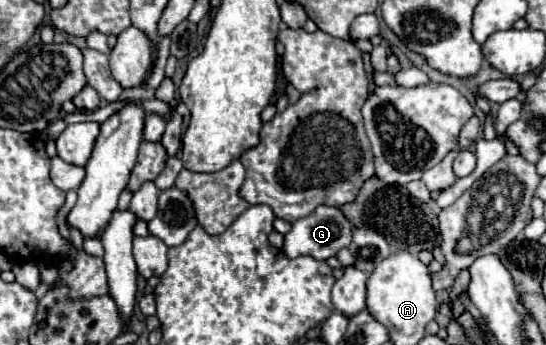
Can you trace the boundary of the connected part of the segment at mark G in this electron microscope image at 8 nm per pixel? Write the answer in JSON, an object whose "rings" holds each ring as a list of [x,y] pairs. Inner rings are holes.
{"rings":[[[317,206],[309,216],[297,220],[291,228],[291,232],[284,236],[282,252],[289,258],[295,258],[299,254],[313,256],[317,260],[327,260],[329,256],[335,256],[341,248],[347,248],[351,240],[351,226],[349,220],[341,214],[339,208],[333,206]]]}

